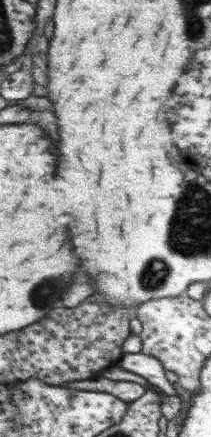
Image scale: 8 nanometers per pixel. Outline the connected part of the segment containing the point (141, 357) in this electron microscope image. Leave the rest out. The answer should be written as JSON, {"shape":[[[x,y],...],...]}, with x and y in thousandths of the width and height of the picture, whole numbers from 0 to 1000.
{"shape":[[[692,805],[592,808],[559,835],[692,865],[711,876],[706,883],[749,886],[801,904],[844,904],[834,881],[806,876],[806,867],[787,858],[791,840],[749,817]]]}

